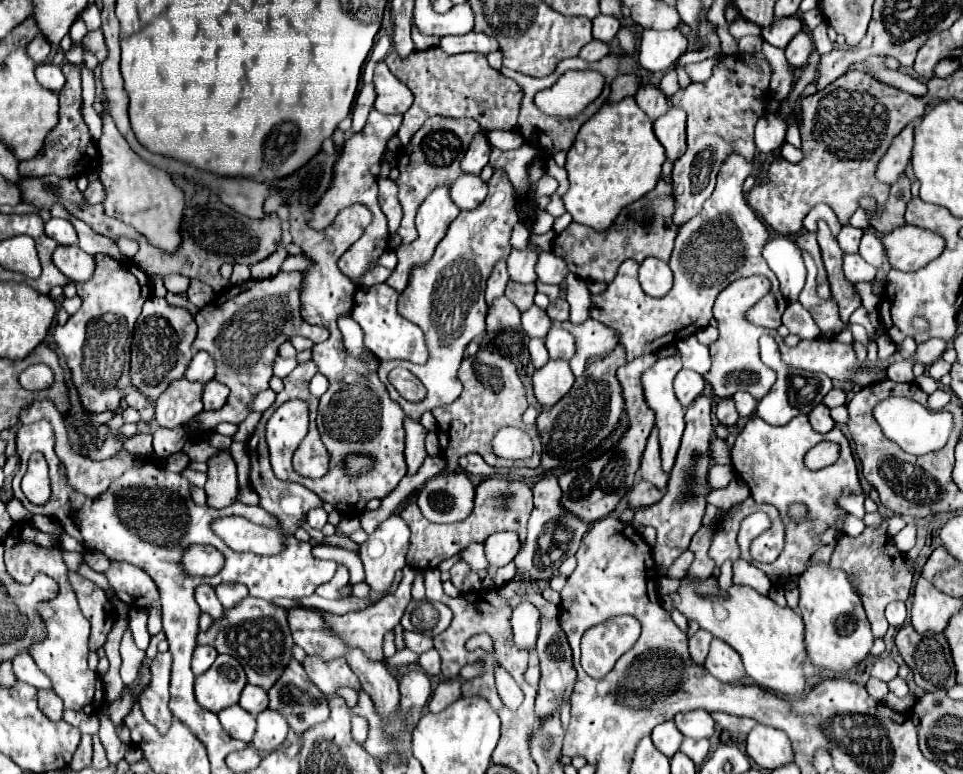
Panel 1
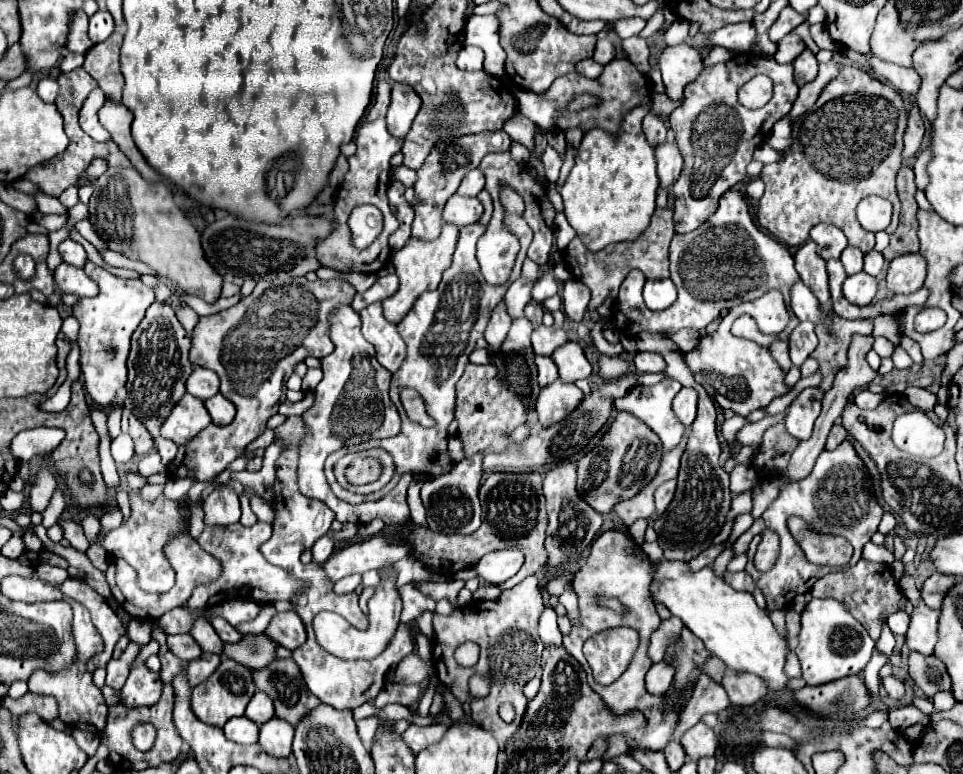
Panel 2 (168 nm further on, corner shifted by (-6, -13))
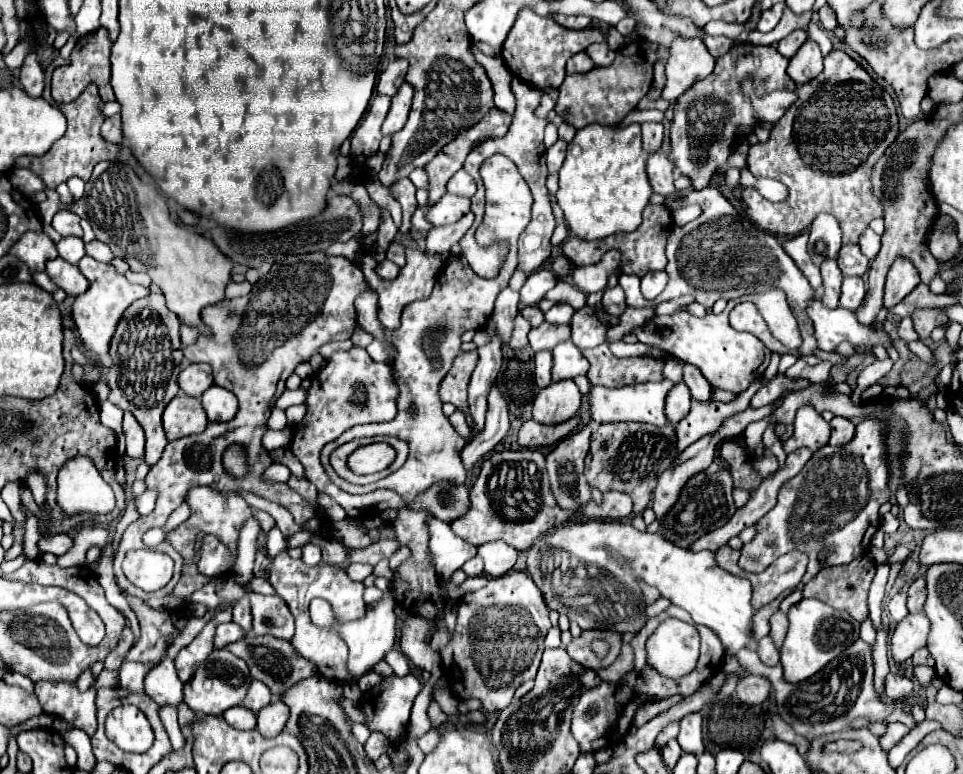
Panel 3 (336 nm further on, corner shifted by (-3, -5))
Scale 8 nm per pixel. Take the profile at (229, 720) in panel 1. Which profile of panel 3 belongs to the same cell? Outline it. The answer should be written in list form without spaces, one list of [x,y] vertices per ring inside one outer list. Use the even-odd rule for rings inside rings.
[[[244,706],[230,708],[222,716],[236,730],[254,730],[256,728],[256,714],[252,710],[246,710]]]

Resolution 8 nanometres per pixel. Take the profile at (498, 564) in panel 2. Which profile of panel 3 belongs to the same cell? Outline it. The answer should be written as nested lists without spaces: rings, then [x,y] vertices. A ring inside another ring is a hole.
[[[496,540],[496,542],[478,546],[478,556],[484,562],[484,572],[488,576],[496,578],[496,576],[504,576],[514,566],[518,552],[514,546],[502,542],[502,540]]]

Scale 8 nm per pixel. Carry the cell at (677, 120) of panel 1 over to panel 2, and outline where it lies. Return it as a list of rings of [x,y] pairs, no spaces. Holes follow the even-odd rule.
[[[665,142],[655,148],[655,160],[657,160],[657,176],[659,186],[669,188],[677,182],[683,166],[683,158],[673,142]]]

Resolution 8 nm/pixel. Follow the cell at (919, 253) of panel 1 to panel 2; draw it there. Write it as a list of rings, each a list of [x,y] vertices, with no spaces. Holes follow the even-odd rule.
[[[905,254],[895,258],[887,270],[887,288],[893,294],[913,294],[923,288],[927,262],[921,254]]]

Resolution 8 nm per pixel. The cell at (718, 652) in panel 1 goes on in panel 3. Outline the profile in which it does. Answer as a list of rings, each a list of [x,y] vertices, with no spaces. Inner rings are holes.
[[[746,674],[738,680],[736,698],[744,704],[762,704],[770,694],[770,682],[764,676]]]

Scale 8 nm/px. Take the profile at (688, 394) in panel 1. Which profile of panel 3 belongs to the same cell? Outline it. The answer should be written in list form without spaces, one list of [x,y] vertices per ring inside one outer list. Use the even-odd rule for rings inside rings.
[[[678,382],[672,386],[668,398],[666,398],[666,416],[672,424],[680,422],[688,412],[690,412],[690,402],[692,402],[692,396],[690,396],[690,390],[684,382]]]

